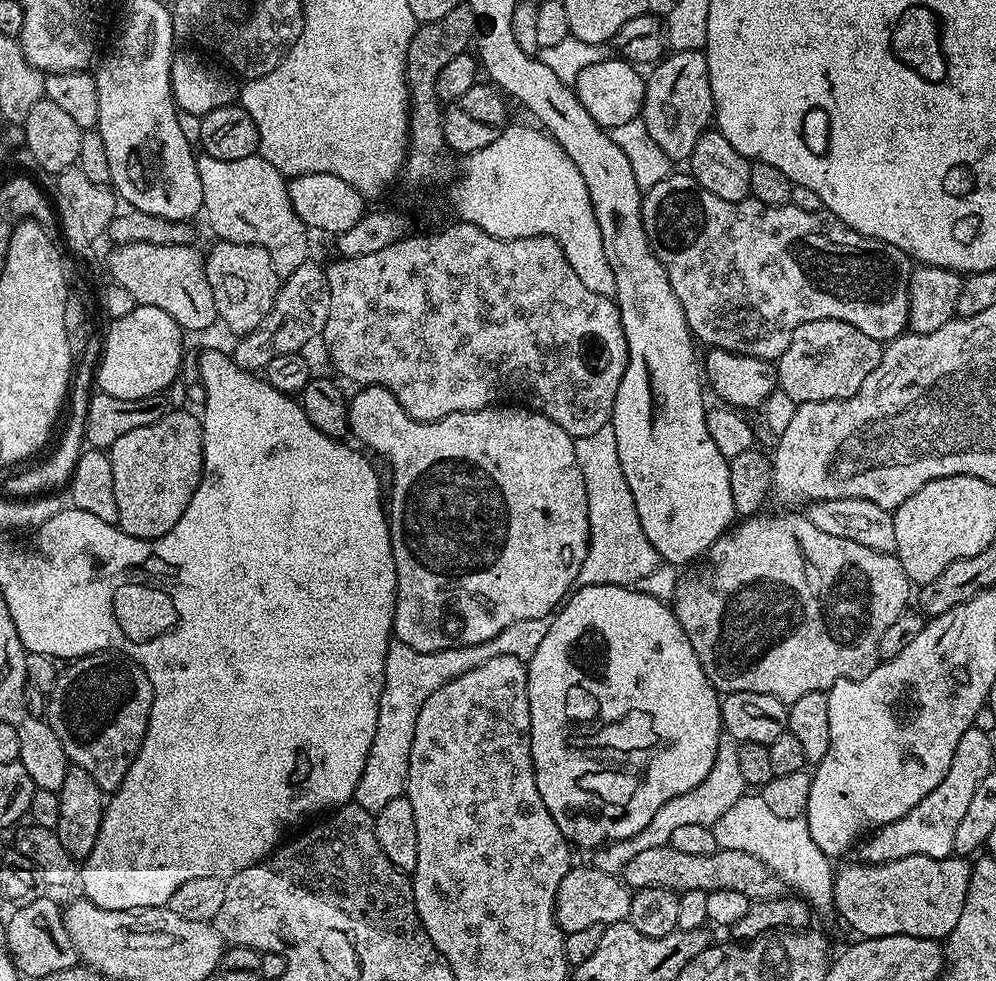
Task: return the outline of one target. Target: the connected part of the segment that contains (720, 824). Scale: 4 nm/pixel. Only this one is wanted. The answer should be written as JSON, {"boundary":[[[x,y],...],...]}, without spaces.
{"boundary":[[[745,794],[716,824],[711,825],[712,833],[716,839],[717,849],[743,850],[746,854],[754,854],[758,862],[762,862],[769,870],[776,868],[776,860],[784,860],[784,848],[788,844],[796,844],[796,840],[804,840],[810,836],[808,821],[804,818],[778,818],[762,802],[759,794]]]}

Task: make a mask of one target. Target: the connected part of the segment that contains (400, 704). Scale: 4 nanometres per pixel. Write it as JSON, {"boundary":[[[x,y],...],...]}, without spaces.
{"boundary":[[[546,616],[526,618],[522,622],[514,622],[514,626],[506,626],[502,634],[494,634],[494,638],[486,642],[447,648],[441,652],[419,652],[400,640],[393,639],[386,654],[384,689],[378,706],[378,726],[374,730],[374,742],[370,746],[362,778],[358,778],[355,804],[375,814],[382,810],[382,806],[394,802],[394,798],[405,795],[410,770],[410,746],[414,746],[414,726],[418,722],[422,706],[426,706],[426,698],[430,698],[434,690],[441,688],[447,680],[453,680],[482,666],[482,662],[490,662],[490,658],[513,656],[528,661],[534,650],[538,650],[542,638],[546,638],[546,630],[550,630],[551,625],[551,619]]]}

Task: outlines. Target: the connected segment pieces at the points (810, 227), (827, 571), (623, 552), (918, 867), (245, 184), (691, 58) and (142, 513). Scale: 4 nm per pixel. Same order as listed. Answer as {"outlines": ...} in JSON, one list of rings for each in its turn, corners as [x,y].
{"outlines":[[[[669,174],[664,180],[643,193],[640,213],[644,219],[644,232],[648,236],[654,254],[670,278],[670,286],[686,314],[688,328],[693,337],[699,343],[701,340],[702,343],[708,344],[709,349],[721,348],[727,352],[737,352],[776,362],[786,350],[786,346],[790,346],[790,338],[794,330],[798,330],[798,326],[806,322],[815,320],[846,322],[862,330],[862,334],[870,334],[870,338],[881,342],[894,340],[904,335],[908,328],[908,287],[910,286],[910,274],[914,267],[913,261],[905,252],[898,250],[898,246],[890,246],[886,242],[850,230],[850,226],[843,224],[838,217],[827,210],[807,212],[801,208],[795,208],[791,202],[782,206],[770,206],[751,198],[743,200],[741,204],[731,204],[718,198],[718,194],[710,194],[710,190],[703,188],[690,174],[684,174],[684,176]]],[[[784,510],[781,516],[768,517],[764,516],[765,514],[757,514],[751,518],[741,519],[708,547],[708,551],[699,562],[693,563],[687,570],[679,573],[674,611],[686,638],[690,638],[690,646],[694,646],[694,654],[698,654],[698,662],[706,678],[714,685],[717,693],[770,694],[790,706],[795,700],[802,698],[802,694],[827,692],[834,686],[834,682],[862,678],[870,674],[870,670],[878,663],[876,654],[878,638],[882,638],[883,632],[898,619],[898,614],[902,614],[905,608],[909,607],[910,581],[895,554],[870,550],[870,546],[858,546],[858,542],[850,542],[850,538],[838,538],[834,534],[826,534],[826,530],[818,530],[818,526],[814,526],[814,522],[810,522],[807,515],[800,513],[799,516],[792,511],[796,510]]],[[[611,423],[594,430],[594,434],[575,437],[578,470],[582,470],[582,482],[588,499],[590,536],[586,562],[578,574],[579,587],[599,584],[634,586],[662,563],[660,555],[650,546],[634,506],[634,494],[622,474],[622,462],[618,462],[618,438],[614,438]]],[[[955,854],[935,860],[929,856],[898,858],[885,864],[855,862],[834,873],[832,896],[839,919],[852,924],[860,938],[870,936],[921,936],[927,940],[943,941],[958,926],[958,914],[968,893],[968,879],[972,873],[969,861]]],[[[258,154],[250,158],[234,158],[219,160],[213,156],[197,155],[198,178],[202,178],[202,198],[204,199],[203,215],[208,215],[208,224],[216,235],[217,241],[229,240],[235,244],[257,244],[270,254],[270,262],[274,262],[277,276],[286,278],[298,270],[298,266],[309,263],[308,236],[310,230],[298,218],[293,210],[288,193],[288,180],[270,162],[266,162]]],[[[673,51],[651,69],[644,86],[643,120],[651,138],[672,162],[687,161],[698,138],[713,123],[708,58],[703,51]]],[[[168,410],[158,422],[150,426],[138,426],[138,430],[129,430],[122,434],[118,442],[107,449],[110,458],[110,470],[114,470],[114,498],[118,502],[118,526],[126,534],[143,540],[162,538],[186,514],[194,490],[204,473],[204,425],[201,417],[192,410]]]]}

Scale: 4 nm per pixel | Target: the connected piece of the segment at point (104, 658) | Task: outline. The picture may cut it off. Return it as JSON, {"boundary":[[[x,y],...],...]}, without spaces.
{"boundary":[[[114,652],[81,656],[65,668],[68,669],[57,675],[54,690],[47,693],[46,719],[54,734],[58,734],[58,742],[62,742],[62,750],[69,761],[75,767],[86,770],[86,774],[98,782],[101,792],[111,794],[122,778],[126,778],[126,770],[130,770],[130,762],[134,762],[144,741],[152,705],[150,678],[146,678],[144,671],[133,660]]]}

